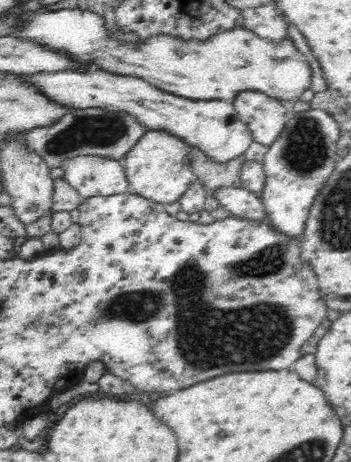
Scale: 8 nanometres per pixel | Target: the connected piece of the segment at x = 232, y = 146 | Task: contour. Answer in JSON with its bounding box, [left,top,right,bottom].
[16,68,254,161]

